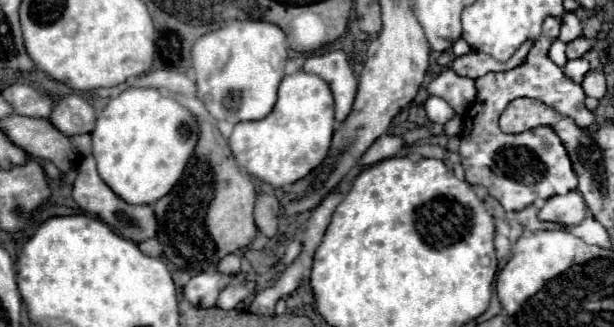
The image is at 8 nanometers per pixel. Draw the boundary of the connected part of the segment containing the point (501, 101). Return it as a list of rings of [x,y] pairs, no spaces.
[[[548,17],[542,27],[542,35],[528,53],[528,63],[514,67],[510,71],[490,71],[476,79],[478,95],[474,105],[464,113],[464,131],[460,135],[460,155],[466,181],[470,185],[482,185],[488,193],[500,201],[506,211],[520,211],[526,205],[534,203],[538,197],[550,199],[554,195],[564,195],[576,189],[578,179],[572,169],[570,157],[562,147],[562,141],[548,127],[525,131],[520,134],[506,134],[498,127],[498,117],[506,105],[520,97],[536,97],[548,107],[560,111],[566,117],[572,117],[582,129],[590,133],[598,129],[598,117],[586,109],[584,91],[578,83],[568,79],[564,71],[548,59],[548,47],[552,39],[558,37],[560,21]]]

